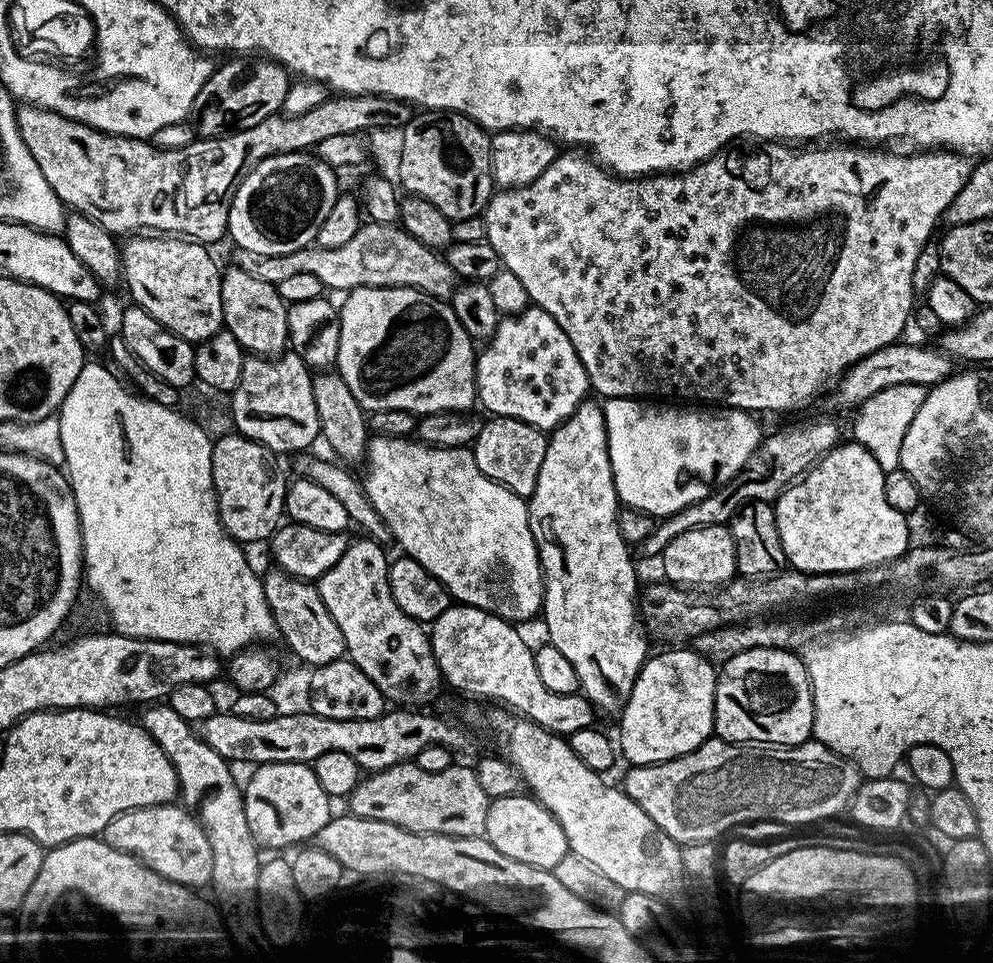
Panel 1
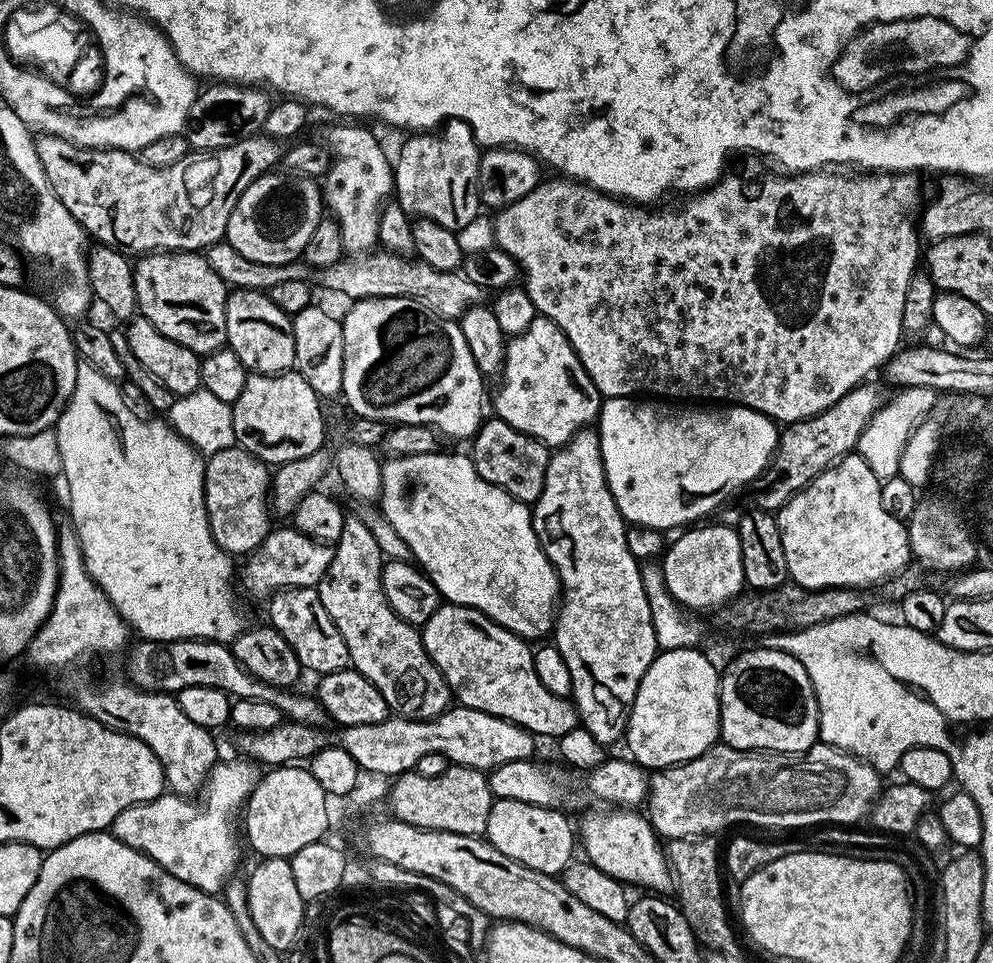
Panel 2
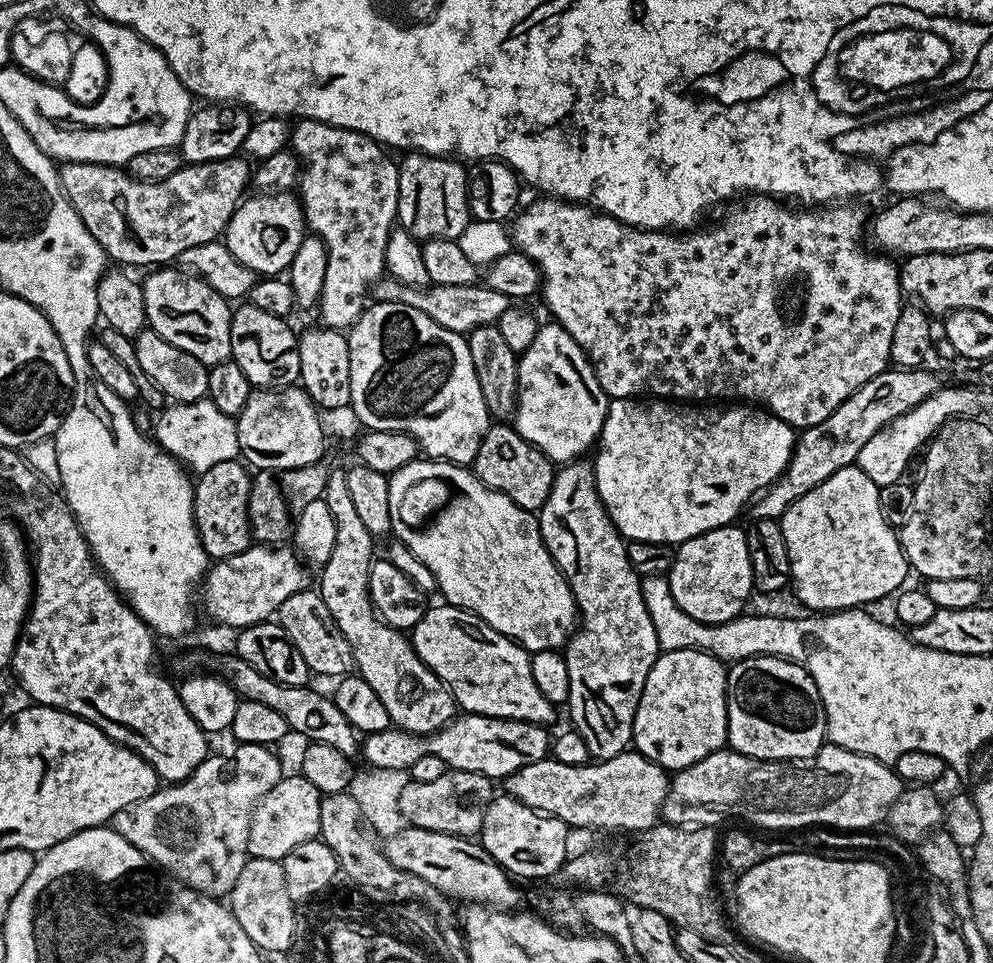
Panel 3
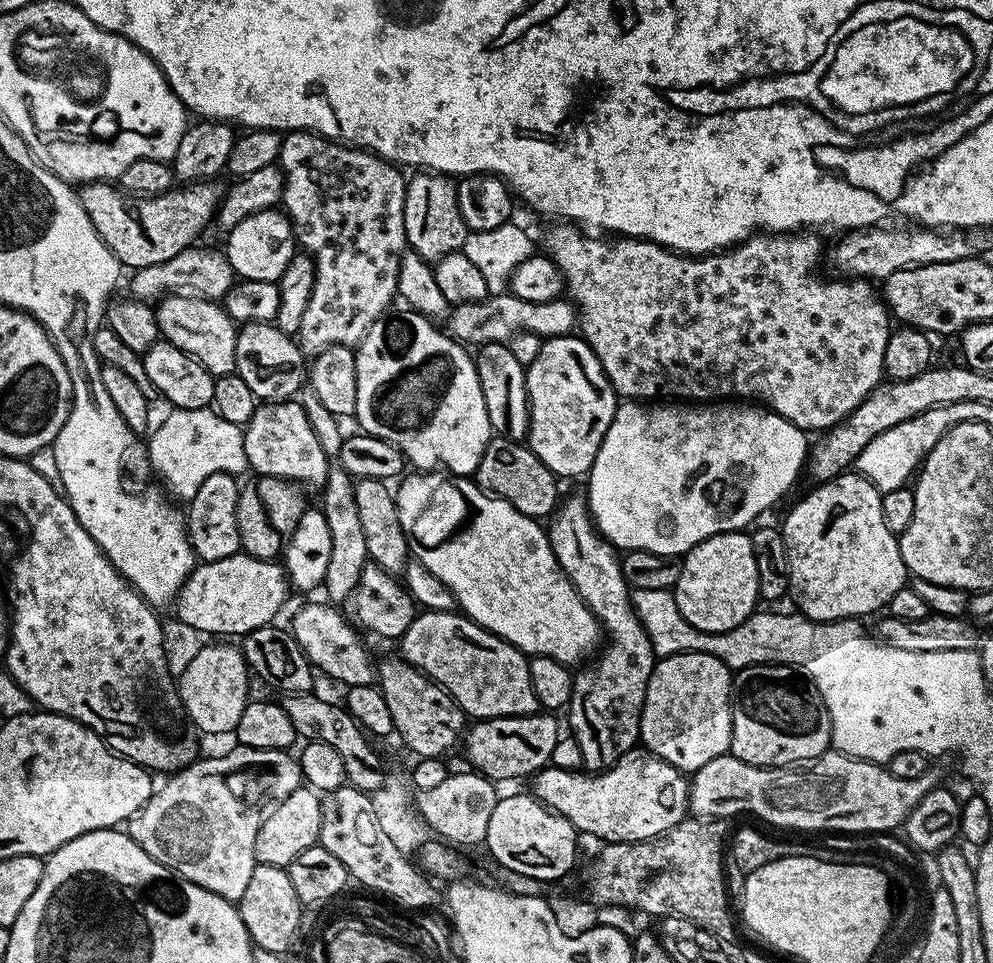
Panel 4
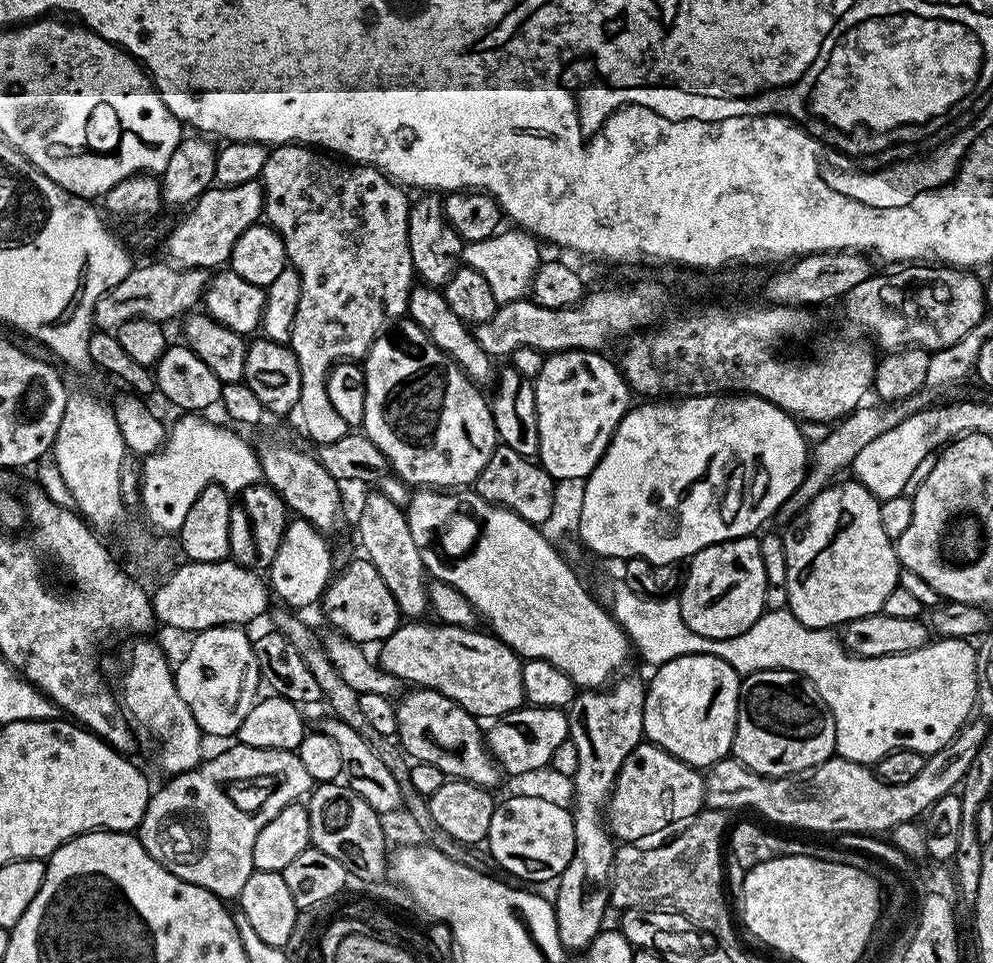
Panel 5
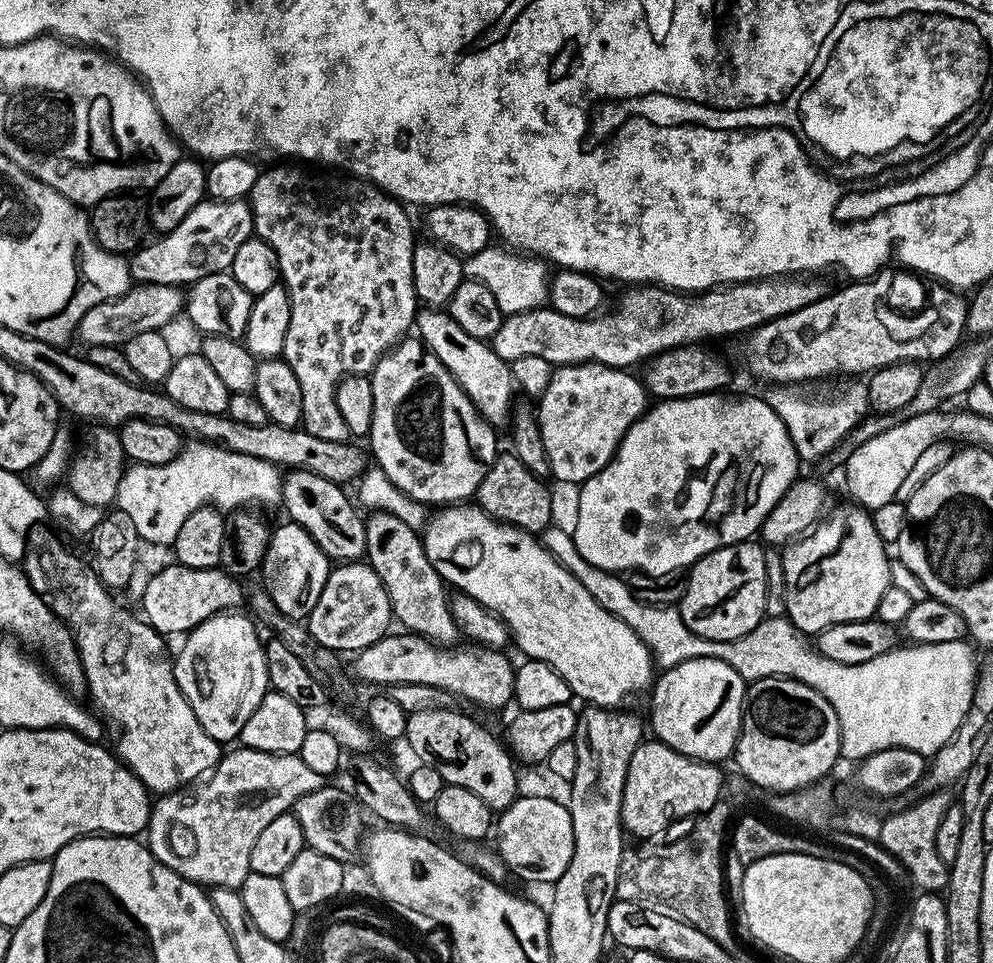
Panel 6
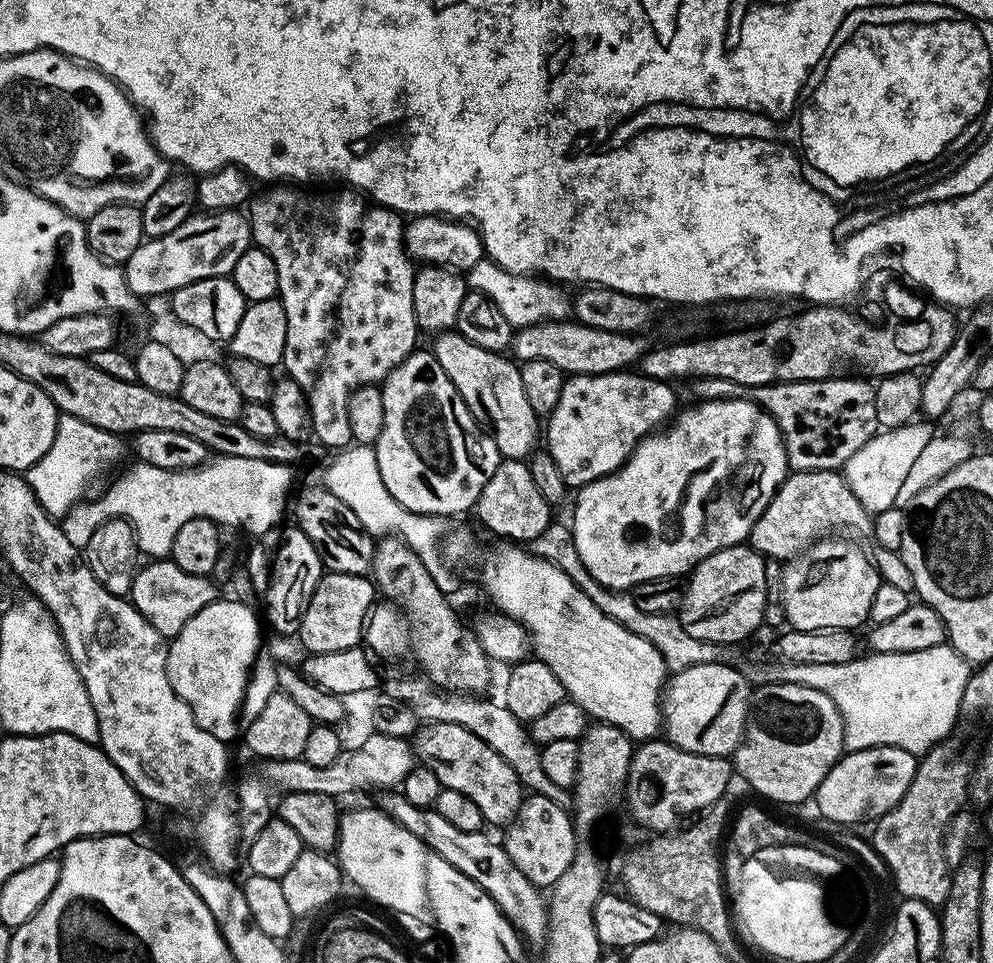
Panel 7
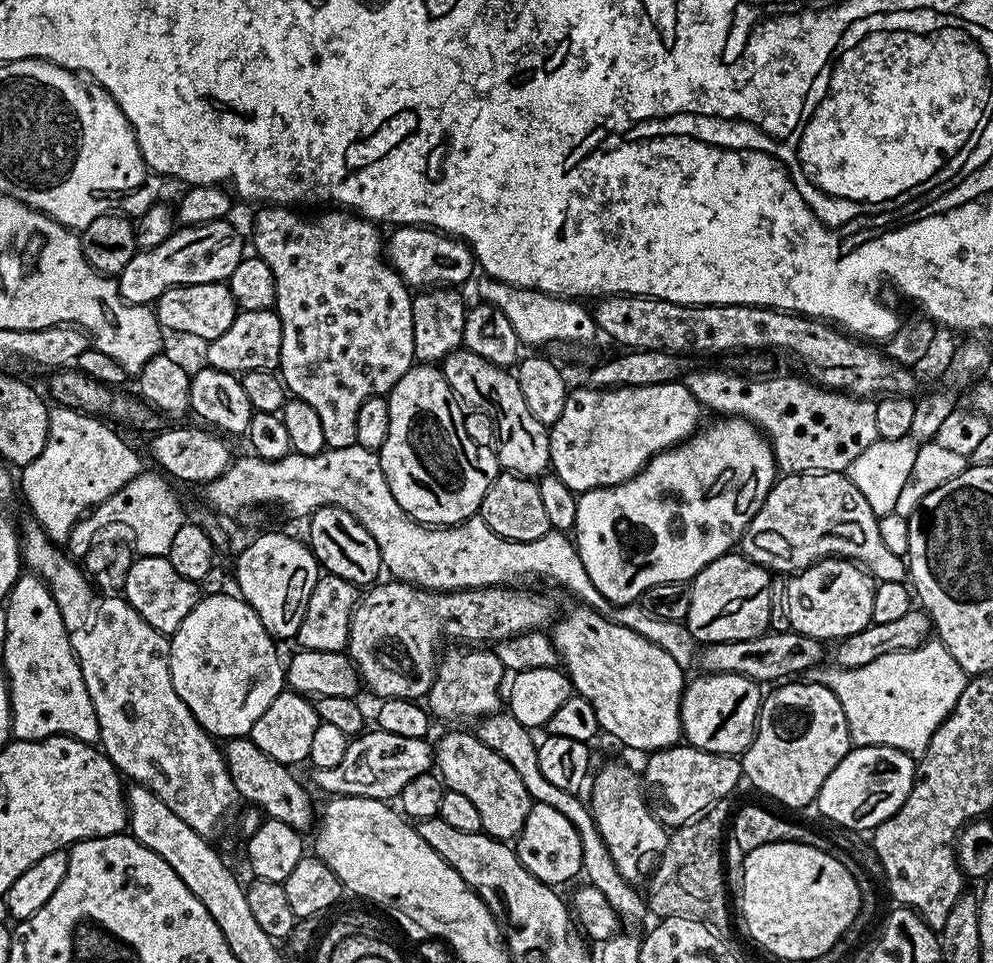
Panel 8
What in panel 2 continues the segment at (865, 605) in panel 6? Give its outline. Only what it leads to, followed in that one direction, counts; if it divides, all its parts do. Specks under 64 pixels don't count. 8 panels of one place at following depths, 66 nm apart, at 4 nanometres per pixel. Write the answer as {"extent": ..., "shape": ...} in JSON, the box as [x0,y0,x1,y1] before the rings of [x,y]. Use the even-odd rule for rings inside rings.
{"extent":[775,454,913,590],"shape":[[[849,454],[818,474],[818,478],[811,480],[801,492],[784,503],[775,517],[782,534],[782,550],[786,554],[791,583],[811,590],[867,589],[909,567],[913,555],[912,547],[908,545],[908,530],[905,521],[886,514],[882,507],[881,483],[859,454]]]}

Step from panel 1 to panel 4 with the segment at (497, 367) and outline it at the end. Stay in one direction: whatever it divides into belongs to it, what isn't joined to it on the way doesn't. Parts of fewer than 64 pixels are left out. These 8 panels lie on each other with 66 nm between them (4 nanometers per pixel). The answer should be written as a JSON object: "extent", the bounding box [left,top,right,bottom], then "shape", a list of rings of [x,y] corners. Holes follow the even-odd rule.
{"extent":[526,334,618,478],"shape":[[[576,334],[547,337],[543,341],[541,349],[538,350],[538,356],[526,367],[526,390],[528,391],[528,438],[526,441],[528,447],[532,449],[534,454],[538,454],[538,458],[542,458],[542,462],[546,462],[546,466],[558,478],[564,478],[564,476],[587,477],[594,458],[602,446],[602,438],[606,438],[606,430],[610,430],[610,422],[614,422],[614,414],[618,403],[616,392],[612,389],[611,382],[606,378],[606,370],[602,370],[602,362],[598,362],[594,350],[583,338]]]}

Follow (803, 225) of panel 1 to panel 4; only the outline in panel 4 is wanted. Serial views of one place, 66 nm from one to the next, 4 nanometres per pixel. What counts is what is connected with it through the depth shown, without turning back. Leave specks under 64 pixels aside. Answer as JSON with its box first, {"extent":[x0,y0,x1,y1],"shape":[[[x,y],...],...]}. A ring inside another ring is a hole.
{"extent":[543,222,890,434],"shape":[[[556,222],[544,240],[543,251],[564,276],[566,296],[578,313],[579,335],[594,350],[606,378],[612,384],[617,397],[632,402],[656,402],[661,398],[675,398],[680,402],[720,402],[725,398],[743,398],[759,402],[786,418],[794,426],[816,434],[846,420],[851,412],[868,397],[885,379],[883,355],[890,335],[890,313],[885,301],[871,292],[864,282],[832,282],[819,284],[812,270],[821,263],[822,248],[816,234],[757,234],[741,240],[739,244],[706,256],[689,256],[664,248],[653,240],[639,238],[601,238],[585,234],[579,227],[568,222]]]}

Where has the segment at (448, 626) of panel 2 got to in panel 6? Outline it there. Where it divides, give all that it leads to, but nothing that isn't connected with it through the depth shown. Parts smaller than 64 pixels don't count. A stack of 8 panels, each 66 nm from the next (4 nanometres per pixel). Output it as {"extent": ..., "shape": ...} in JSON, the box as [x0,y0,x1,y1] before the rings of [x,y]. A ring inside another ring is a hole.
{"extent":[350,630,516,708],"shape":[[[407,630],[399,633],[401,636],[389,634],[374,642],[374,646],[366,646],[362,651],[355,653],[351,657],[352,668],[350,672],[357,681],[365,680],[368,684],[380,684],[387,686],[391,684],[421,684],[422,686],[432,686],[448,691],[461,700],[469,700],[472,704],[477,704],[480,708],[504,708],[507,704],[513,703],[514,678],[516,668],[514,664],[504,657],[505,653],[499,648],[481,648],[479,644],[471,642],[465,643],[465,648],[461,646],[453,647],[449,650],[444,646],[437,646],[424,636],[417,636]]]}

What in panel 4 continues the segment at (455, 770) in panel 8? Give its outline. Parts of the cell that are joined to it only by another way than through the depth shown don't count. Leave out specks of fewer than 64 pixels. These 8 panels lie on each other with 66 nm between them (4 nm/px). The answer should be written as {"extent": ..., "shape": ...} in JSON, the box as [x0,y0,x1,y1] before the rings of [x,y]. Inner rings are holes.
{"extent":[378,658,465,758],"shape":[[[402,658],[384,660],[378,664],[378,687],[386,698],[390,718],[394,718],[394,732],[420,758],[444,758],[452,747],[459,745],[465,731],[465,713],[461,712],[450,693],[435,684],[429,676],[419,672]]]}

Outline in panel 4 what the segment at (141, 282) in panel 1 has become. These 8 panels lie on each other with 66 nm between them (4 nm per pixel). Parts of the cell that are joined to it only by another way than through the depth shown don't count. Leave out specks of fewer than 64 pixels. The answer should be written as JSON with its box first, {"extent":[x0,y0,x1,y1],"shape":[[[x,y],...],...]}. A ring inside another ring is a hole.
{"extent":[155,294,238,376],"shape":[[[169,294],[155,305],[159,335],[178,350],[193,356],[212,376],[225,376],[236,370],[236,333],[238,324],[228,316],[224,306],[197,296]]]}

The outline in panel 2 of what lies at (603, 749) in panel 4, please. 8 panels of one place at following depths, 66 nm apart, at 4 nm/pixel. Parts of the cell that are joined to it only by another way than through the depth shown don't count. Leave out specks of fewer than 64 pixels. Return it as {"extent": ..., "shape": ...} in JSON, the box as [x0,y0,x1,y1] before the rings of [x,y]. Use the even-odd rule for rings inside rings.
{"extent":[531,430,658,746],"shape":[[[581,430],[574,433],[564,443],[564,447],[555,449],[549,455],[544,489],[535,504],[531,505],[532,525],[534,526],[534,534],[546,554],[546,558],[554,566],[556,575],[560,577],[560,598],[558,601],[558,611],[554,616],[554,637],[556,636],[554,647],[560,651],[562,659],[566,661],[566,667],[570,670],[570,678],[572,679],[570,699],[576,705],[576,714],[583,728],[590,730],[590,734],[594,734],[594,738],[599,744],[611,746],[619,736],[621,739],[627,733],[628,715],[632,709],[634,698],[638,694],[638,686],[642,682],[646,670],[650,670],[654,658],[658,655],[658,649],[656,647],[656,635],[654,634],[654,622],[650,614],[650,602],[646,598],[646,590],[644,589],[642,564],[641,561],[634,558],[634,554],[630,554],[630,546],[626,546],[628,528],[626,527],[624,515],[620,513],[618,506],[614,502],[614,494],[610,494],[610,486],[606,482],[606,470],[602,462],[600,437],[595,431],[588,431],[592,430]]]}

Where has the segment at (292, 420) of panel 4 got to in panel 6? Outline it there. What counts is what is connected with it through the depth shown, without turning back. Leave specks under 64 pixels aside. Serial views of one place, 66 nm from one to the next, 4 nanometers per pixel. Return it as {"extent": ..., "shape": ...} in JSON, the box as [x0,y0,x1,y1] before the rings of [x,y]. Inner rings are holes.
{"extent":[281,469,365,562],"shape":[[[291,469],[281,481],[281,503],[285,507],[293,523],[302,526],[314,538],[316,545],[322,549],[331,561],[334,562],[356,562],[365,554],[365,519],[359,515],[349,498],[347,492],[341,485],[330,482],[329,479],[321,478],[312,471]]]}

